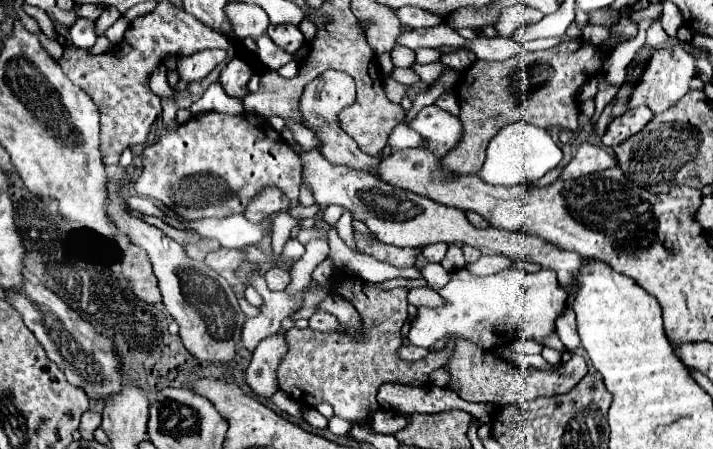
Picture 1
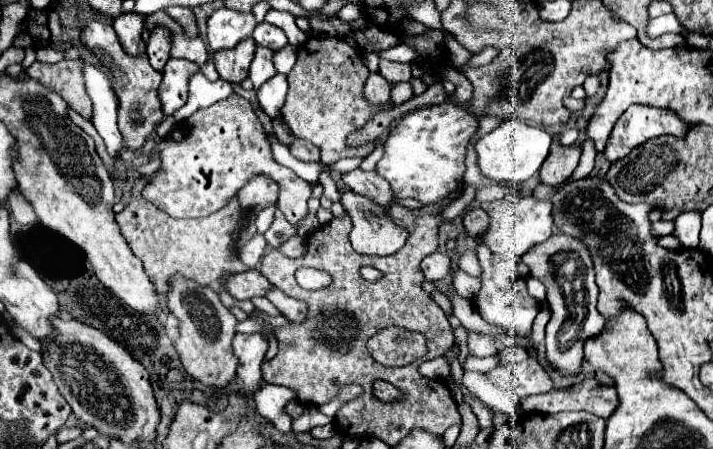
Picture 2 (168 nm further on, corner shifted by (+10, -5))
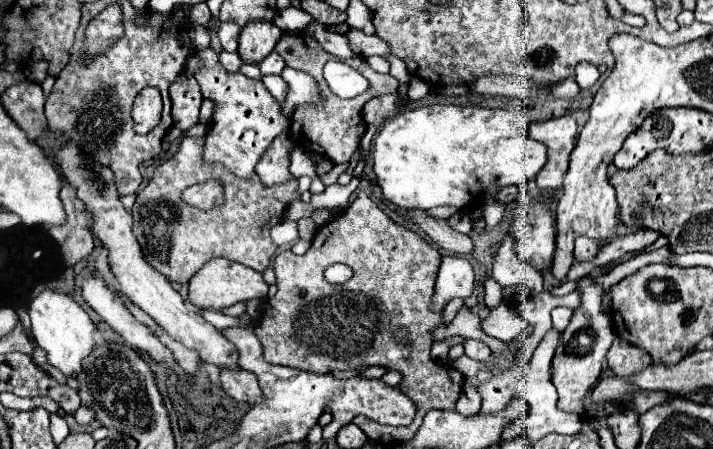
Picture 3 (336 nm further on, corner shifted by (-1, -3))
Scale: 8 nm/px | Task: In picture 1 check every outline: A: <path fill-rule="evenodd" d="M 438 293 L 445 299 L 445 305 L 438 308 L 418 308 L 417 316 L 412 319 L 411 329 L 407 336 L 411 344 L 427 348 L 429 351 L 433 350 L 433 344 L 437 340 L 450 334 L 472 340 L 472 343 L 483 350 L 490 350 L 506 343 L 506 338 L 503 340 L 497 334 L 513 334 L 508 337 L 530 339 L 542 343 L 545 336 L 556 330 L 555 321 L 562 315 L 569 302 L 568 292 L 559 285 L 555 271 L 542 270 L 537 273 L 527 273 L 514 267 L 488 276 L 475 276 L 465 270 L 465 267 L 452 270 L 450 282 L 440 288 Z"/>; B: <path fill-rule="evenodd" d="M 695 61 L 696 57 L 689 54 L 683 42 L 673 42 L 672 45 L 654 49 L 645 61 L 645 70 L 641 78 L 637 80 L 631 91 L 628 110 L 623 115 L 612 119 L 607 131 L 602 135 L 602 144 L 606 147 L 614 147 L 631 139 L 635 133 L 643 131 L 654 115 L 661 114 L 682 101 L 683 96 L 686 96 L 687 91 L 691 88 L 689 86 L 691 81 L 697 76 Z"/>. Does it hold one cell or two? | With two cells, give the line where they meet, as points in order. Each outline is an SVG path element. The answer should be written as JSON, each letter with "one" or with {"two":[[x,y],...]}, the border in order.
{"A":"one","B":{"two":[[628,109],[644,104],[654,114]]}}

